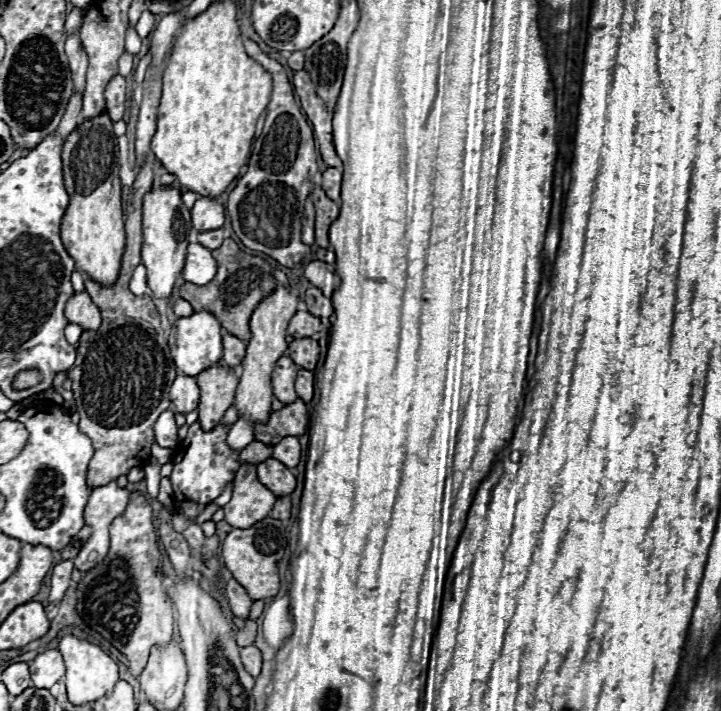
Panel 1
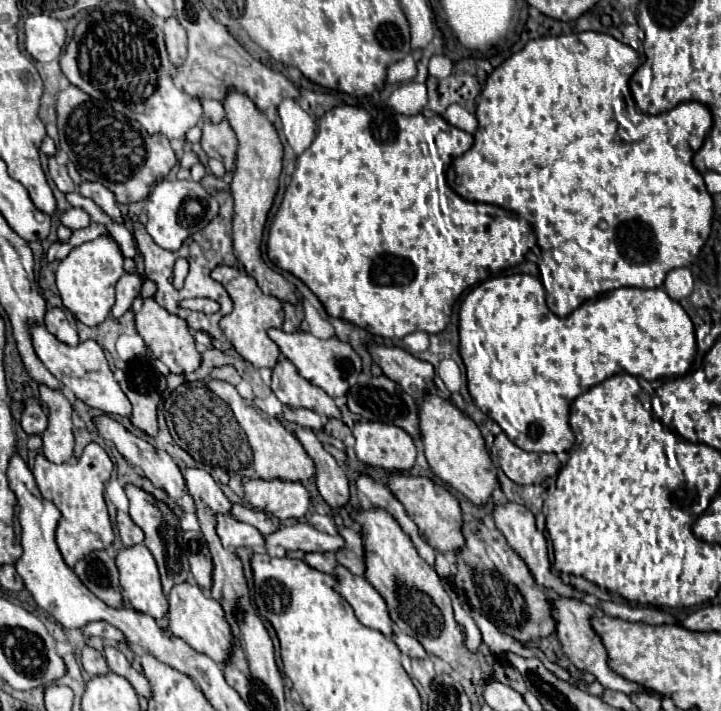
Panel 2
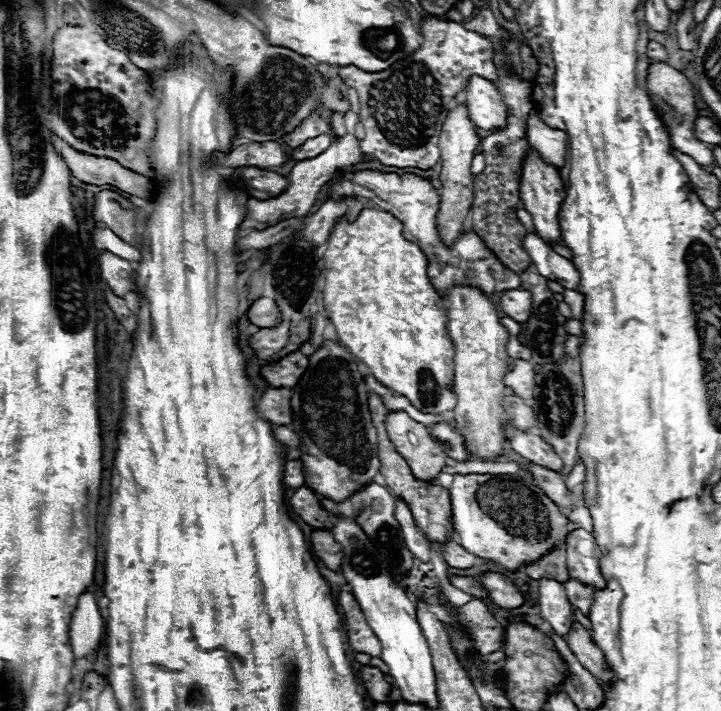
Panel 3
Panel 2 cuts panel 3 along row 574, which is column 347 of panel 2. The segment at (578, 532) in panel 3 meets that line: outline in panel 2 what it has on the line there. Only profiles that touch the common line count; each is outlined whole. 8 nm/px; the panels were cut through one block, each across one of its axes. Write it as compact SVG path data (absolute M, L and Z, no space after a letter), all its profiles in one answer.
M340 566L340 580L336 582L336 590L352 606L356 618L364 626L380 630L386 638L394 636L394 622L388 614L384 598L370 582L366 582L364 576L354 576L344 566Z

